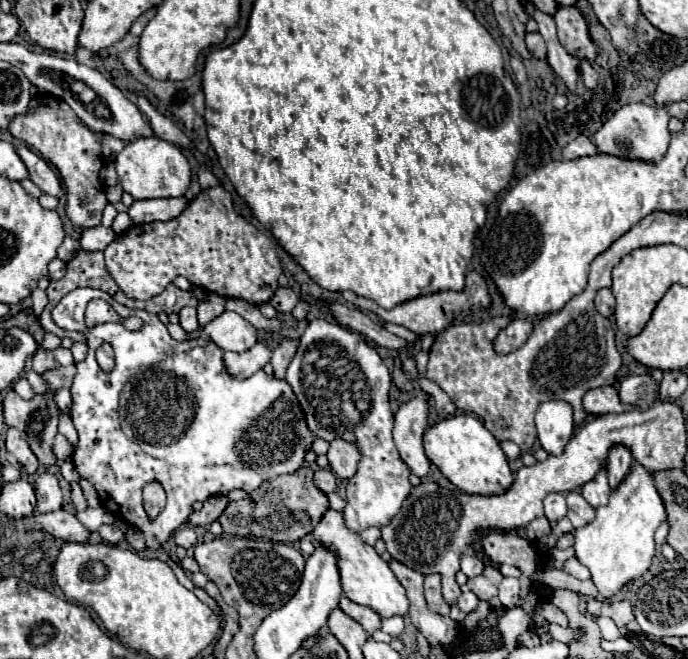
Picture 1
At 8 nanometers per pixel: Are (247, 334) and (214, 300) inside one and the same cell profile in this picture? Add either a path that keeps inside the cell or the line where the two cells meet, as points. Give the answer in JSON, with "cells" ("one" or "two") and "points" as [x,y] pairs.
{"cells":"two","points":[[204,328],[207,323],[210,323],[215,317],[219,317],[221,313],[226,311]]}

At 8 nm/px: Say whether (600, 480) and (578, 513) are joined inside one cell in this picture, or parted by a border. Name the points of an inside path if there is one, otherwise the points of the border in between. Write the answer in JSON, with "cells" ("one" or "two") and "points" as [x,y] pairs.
{"cells":"two","points":[[579,489],[580,492],[583,494],[583,497],[594,508],[596,508]]}

